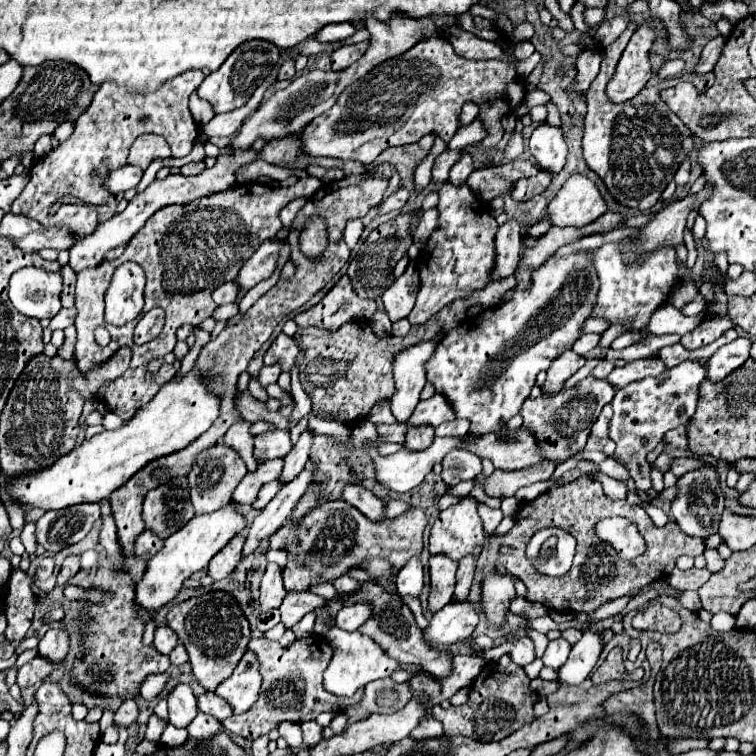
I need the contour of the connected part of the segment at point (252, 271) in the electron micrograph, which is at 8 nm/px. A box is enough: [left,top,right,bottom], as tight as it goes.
[237,240,285,292]

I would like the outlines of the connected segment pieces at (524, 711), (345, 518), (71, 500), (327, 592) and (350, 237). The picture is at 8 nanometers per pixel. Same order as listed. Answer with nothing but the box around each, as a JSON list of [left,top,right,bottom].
[[431,656,537,742],[267,500,427,592],[5,368,219,510],[309,583,341,600],[343,220,363,248]]

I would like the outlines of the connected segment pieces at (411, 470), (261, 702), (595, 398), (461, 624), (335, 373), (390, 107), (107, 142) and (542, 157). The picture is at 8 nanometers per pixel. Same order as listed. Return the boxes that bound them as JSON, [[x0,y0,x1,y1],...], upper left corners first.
[[369,432,479,494],[223,636,363,740],[521,376,615,462],[423,604,479,646],[297,275,517,422],[303,36,523,166],[11,70,201,226],[529,122,567,174]]

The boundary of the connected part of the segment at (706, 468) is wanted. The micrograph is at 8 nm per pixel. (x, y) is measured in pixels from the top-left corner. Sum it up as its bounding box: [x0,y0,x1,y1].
[671,460,725,540]

